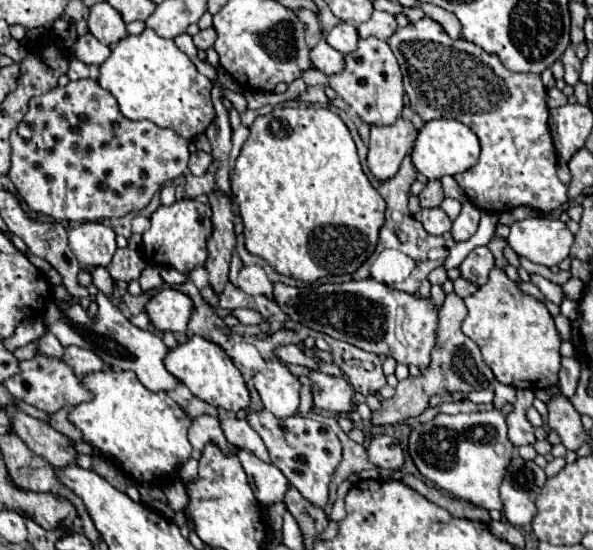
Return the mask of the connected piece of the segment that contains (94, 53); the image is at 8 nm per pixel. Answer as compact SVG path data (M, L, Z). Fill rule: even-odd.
M91 33L83 35L83 37L77 37L77 41L73 43L71 47L73 55L83 61L83 63L95 63L95 65L101 65L109 55L111 55L111 49L103 43L99 43Z

